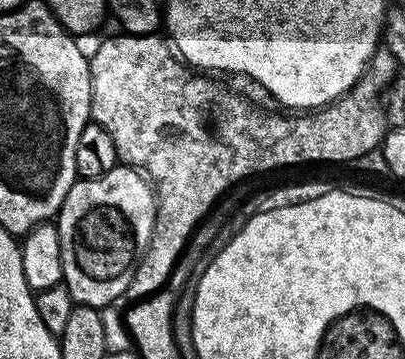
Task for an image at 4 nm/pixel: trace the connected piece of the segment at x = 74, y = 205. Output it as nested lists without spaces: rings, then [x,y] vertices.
[[[118,164],[111,172],[98,178],[78,180],[67,192],[57,213],[55,225],[59,232],[59,248],[63,256],[63,285],[68,288],[78,306],[112,307],[124,295],[127,284],[135,276],[135,268],[147,252],[157,215],[157,195],[142,171]]]

